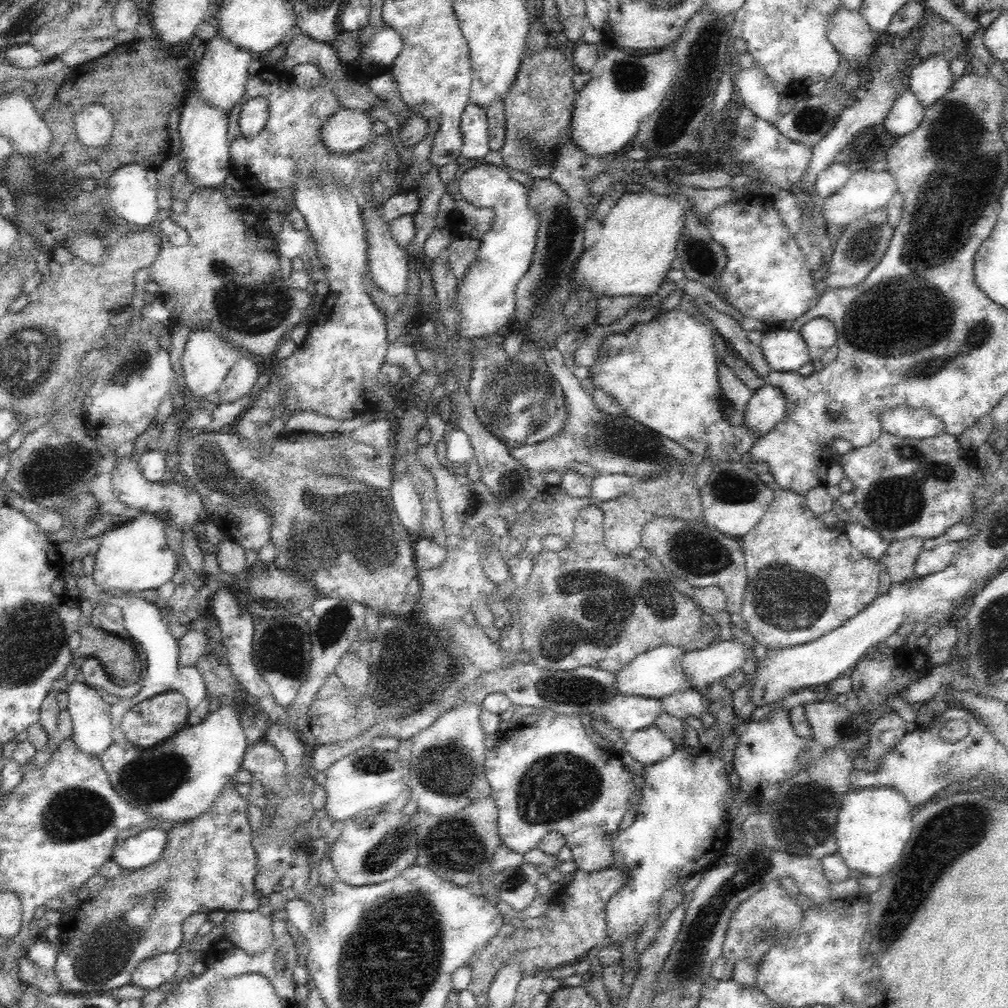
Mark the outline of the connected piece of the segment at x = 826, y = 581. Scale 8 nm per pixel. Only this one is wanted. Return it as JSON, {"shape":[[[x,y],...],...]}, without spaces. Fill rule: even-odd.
{"shape":[[[779,488],[774,492],[774,501],[768,506],[766,512],[762,514],[762,518],[757,522],[756,526],[748,534],[740,539],[741,550],[745,558],[745,569],[748,573],[747,585],[745,588],[745,597],[743,600],[741,616],[748,623],[747,631],[752,634],[755,640],[761,644],[767,645],[768,650],[778,650],[780,648],[788,648],[788,646],[796,646],[808,641],[816,640],[823,634],[829,633],[830,630],[842,626],[849,618],[864,610],[879,594],[878,594],[878,576],[881,570],[881,563],[876,559],[871,559],[858,552],[852,546],[848,538],[843,536],[843,531],[828,526],[823,523],[820,517],[816,516],[808,507],[806,498],[803,494],[796,494],[793,490],[784,490]]]}

